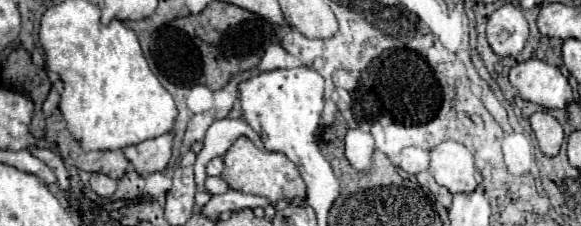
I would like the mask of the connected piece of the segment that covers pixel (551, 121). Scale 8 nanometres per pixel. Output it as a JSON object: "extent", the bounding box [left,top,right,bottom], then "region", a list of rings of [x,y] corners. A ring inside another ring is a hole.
{"extent":[530,111,564,157],"region":[[[538,111],[530,117],[530,127],[538,139],[542,153],[548,157],[558,155],[564,141],[564,127],[560,125],[560,121],[548,111]]]}

